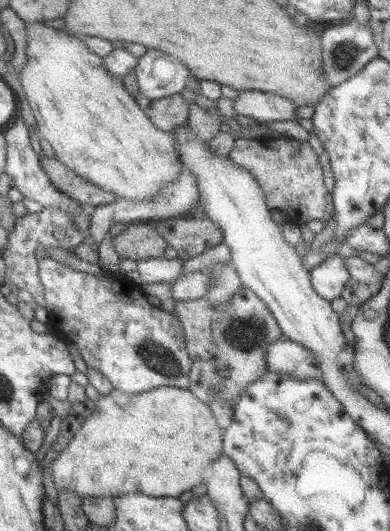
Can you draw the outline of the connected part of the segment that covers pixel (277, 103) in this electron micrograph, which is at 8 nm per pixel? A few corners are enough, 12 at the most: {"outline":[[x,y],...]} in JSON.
{"outline":[[237,90],[234,108],[260,123],[297,121],[280,95]]}

